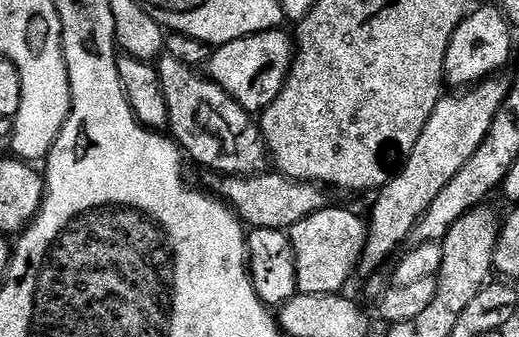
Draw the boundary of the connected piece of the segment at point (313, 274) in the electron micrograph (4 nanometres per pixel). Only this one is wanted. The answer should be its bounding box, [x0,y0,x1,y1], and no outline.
[288,207,367,295]

